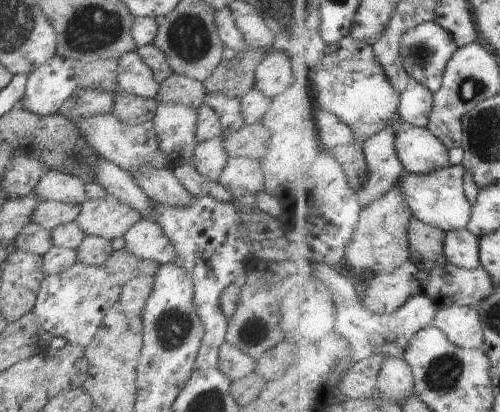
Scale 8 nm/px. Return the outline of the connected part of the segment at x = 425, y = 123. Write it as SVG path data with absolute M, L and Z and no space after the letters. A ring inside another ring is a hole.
M414 82L401 94L399 115L411 124L429 128L436 95L421 83Z

